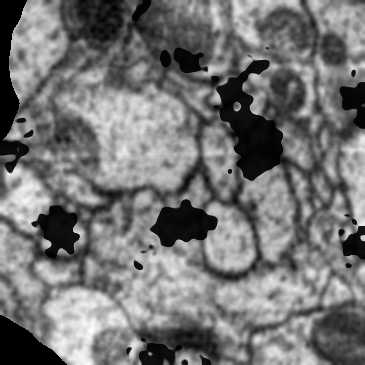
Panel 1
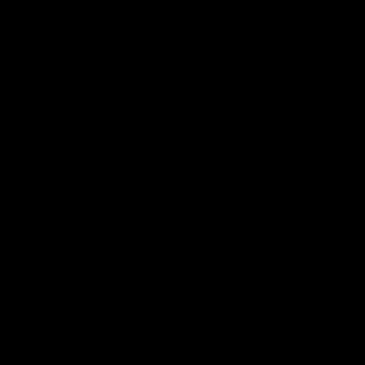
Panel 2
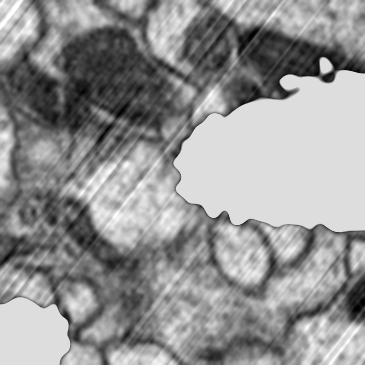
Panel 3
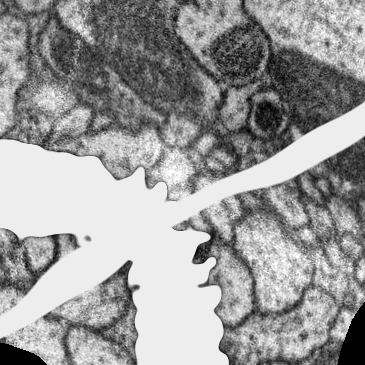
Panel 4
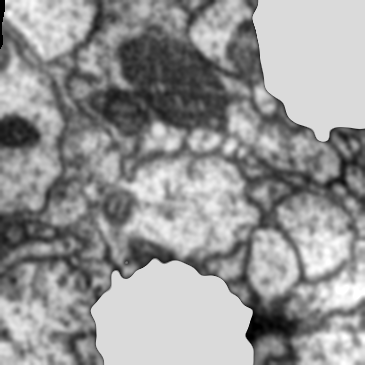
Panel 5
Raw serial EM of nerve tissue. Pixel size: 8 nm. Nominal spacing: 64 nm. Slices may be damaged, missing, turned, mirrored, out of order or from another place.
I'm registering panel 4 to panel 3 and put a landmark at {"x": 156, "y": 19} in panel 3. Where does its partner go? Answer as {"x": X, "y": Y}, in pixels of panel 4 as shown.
{"x": 194, "y": 4}

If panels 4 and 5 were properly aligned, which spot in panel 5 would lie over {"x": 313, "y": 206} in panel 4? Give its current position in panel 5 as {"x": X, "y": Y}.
{"x": 339, "y": 157}

